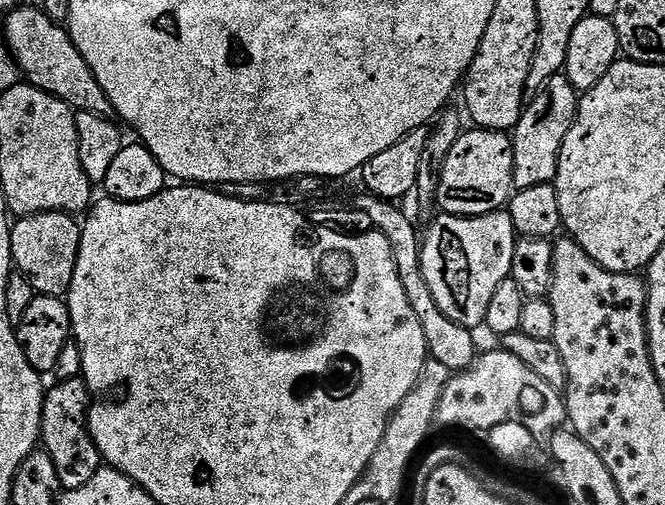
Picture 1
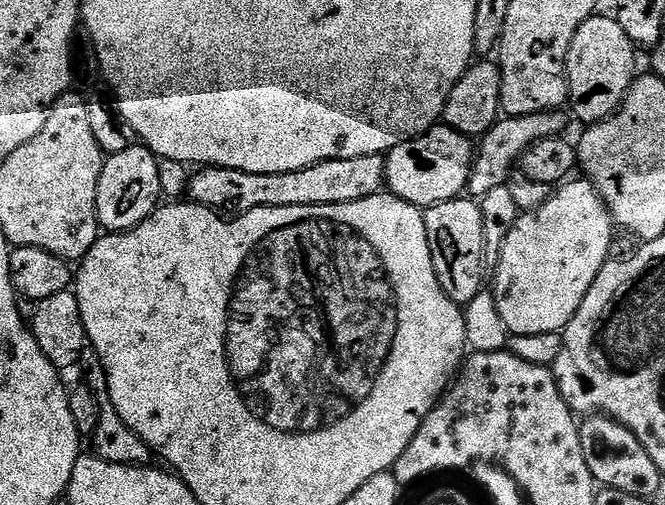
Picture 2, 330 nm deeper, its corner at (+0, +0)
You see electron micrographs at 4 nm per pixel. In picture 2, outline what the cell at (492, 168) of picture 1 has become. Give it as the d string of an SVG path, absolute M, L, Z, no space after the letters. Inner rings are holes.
M443 122L437 123L436 127L431 128L429 132L423 132L410 142L402 142L387 152L384 162L387 191L397 196L399 200L410 202L415 208L421 210L433 208L435 204L445 204L448 200L457 199L467 189L473 159L473 141Z

